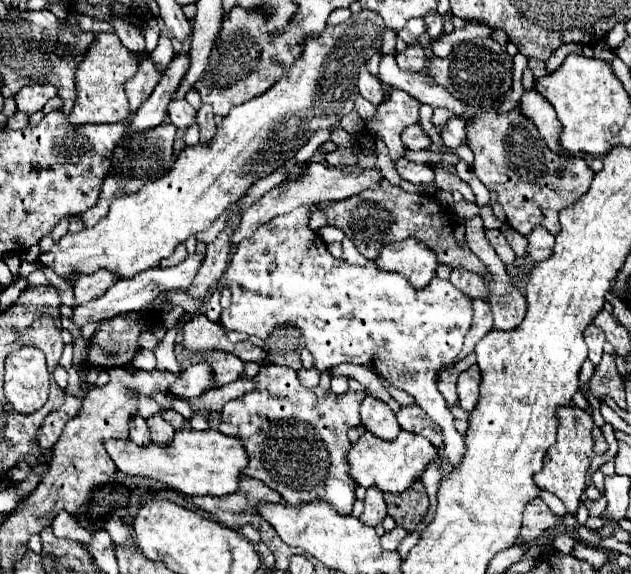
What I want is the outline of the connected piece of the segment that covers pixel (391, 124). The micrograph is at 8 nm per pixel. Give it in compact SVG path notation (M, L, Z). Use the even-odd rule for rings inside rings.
M394 88L390 90L388 100L376 106L374 122L372 126L366 126L366 134L378 134L386 142L390 150L390 158L398 160L406 150L400 140L402 128L418 122L418 110L420 110L420 102L414 100L414 96Z

